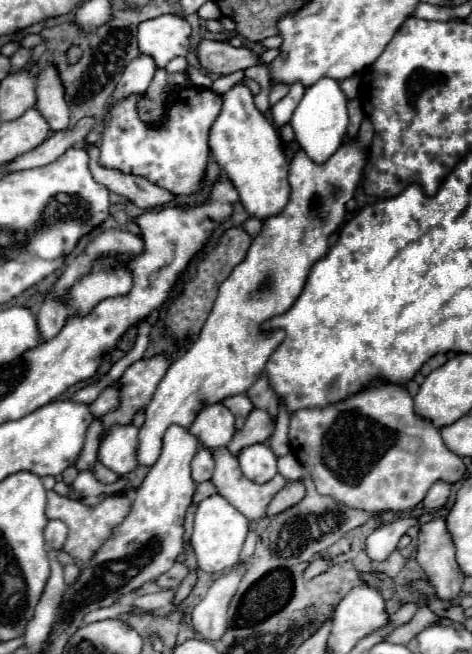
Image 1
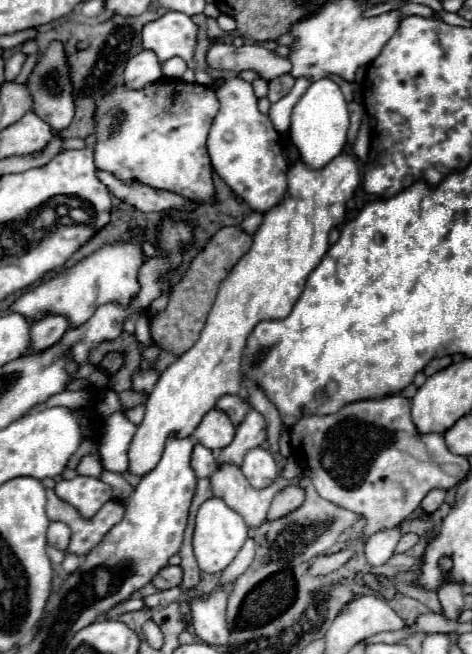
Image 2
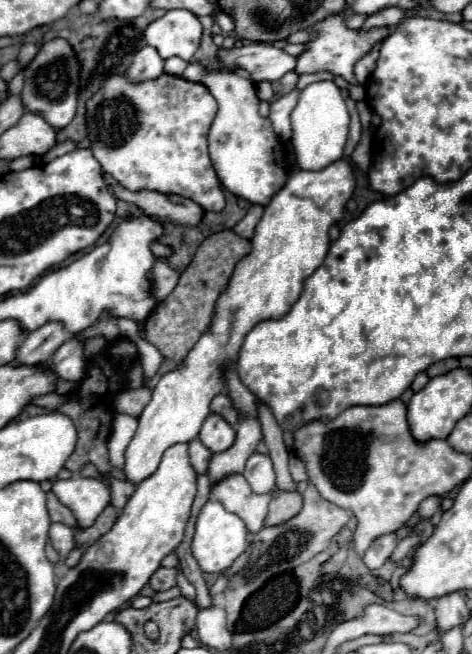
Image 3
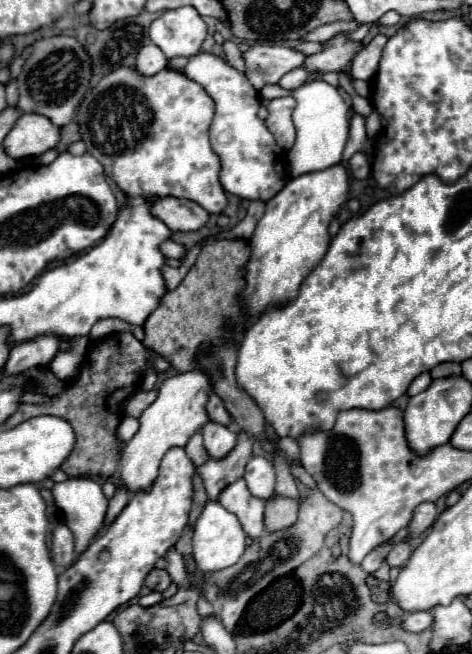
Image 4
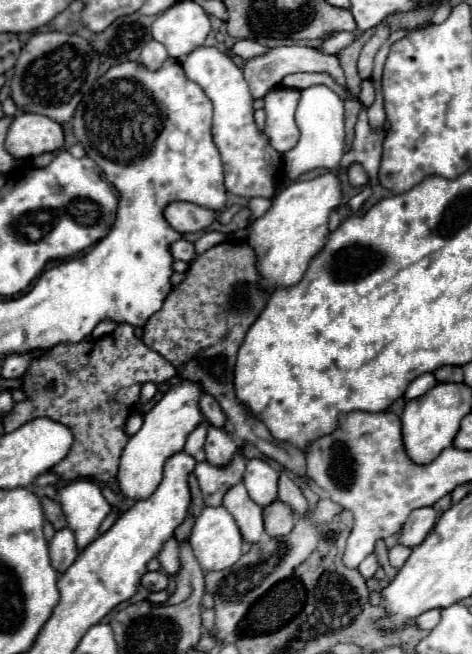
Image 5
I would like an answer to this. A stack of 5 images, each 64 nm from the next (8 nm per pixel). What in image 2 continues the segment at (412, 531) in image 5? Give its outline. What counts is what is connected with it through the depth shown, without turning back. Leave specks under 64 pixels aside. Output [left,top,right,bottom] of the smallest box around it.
[422,488,446,514]

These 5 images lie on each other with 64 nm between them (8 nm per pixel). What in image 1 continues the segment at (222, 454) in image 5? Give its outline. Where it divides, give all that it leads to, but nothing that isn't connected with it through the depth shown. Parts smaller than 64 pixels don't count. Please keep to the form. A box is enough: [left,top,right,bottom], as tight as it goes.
[190,404,234,450]

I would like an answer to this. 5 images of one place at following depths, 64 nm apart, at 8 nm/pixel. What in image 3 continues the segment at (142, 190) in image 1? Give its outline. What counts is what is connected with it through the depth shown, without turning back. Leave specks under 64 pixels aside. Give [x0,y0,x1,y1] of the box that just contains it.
[104,174,202,224]

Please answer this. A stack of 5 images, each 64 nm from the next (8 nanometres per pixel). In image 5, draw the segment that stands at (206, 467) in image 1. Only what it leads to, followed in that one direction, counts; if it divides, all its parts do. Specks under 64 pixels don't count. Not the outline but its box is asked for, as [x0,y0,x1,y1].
[184,424,208,462]

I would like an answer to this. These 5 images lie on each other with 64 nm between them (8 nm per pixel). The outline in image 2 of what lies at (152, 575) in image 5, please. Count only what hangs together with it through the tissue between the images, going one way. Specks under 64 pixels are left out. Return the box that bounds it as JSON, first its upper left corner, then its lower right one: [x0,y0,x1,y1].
[152,566,182,590]

